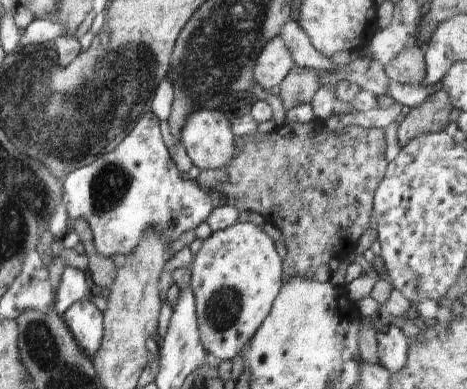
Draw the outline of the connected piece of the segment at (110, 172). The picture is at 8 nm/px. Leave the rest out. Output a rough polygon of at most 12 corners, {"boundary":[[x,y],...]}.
{"boundary":[[150,110],[69,173],[62,203],[98,255],[171,244],[225,205],[183,180]]}

